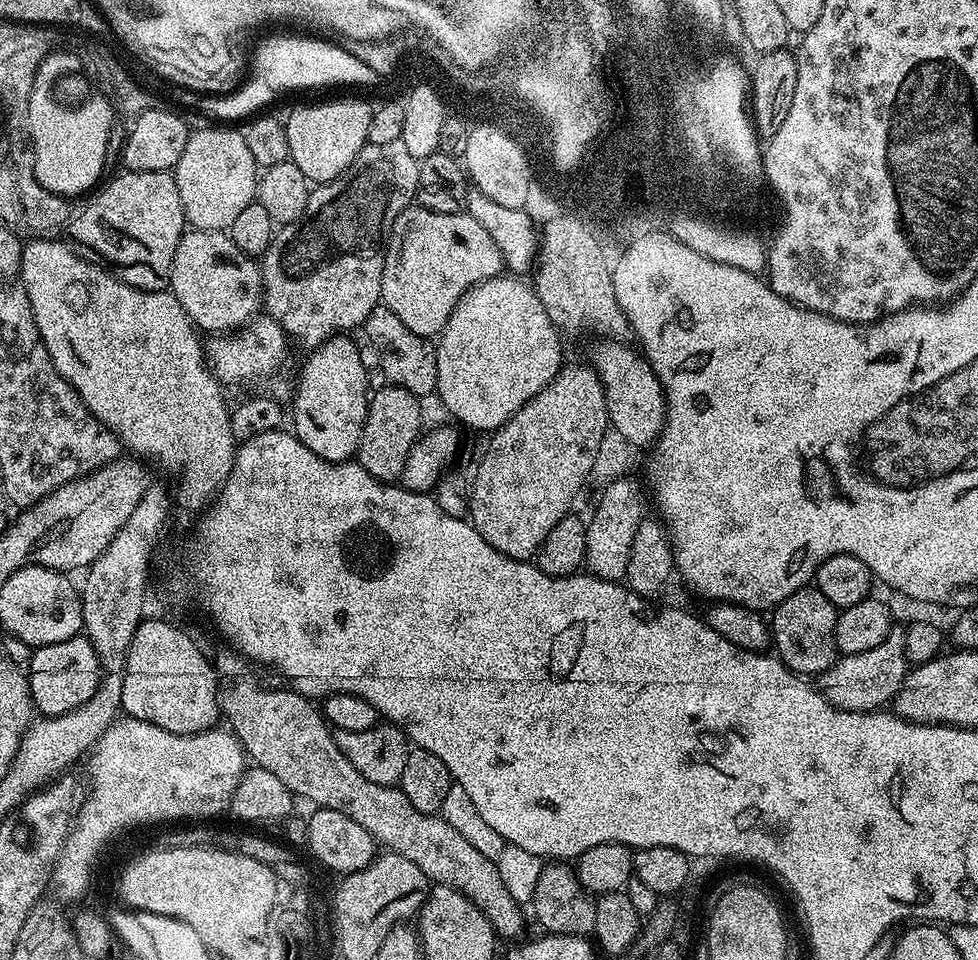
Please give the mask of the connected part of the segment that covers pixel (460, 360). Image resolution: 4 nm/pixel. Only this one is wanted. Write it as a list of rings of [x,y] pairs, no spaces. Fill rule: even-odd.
[[[501,274],[474,285],[457,302],[434,344],[438,366],[435,395],[440,396],[445,410],[454,419],[485,434],[503,427],[516,411],[555,380],[565,363],[561,333],[547,316],[533,285],[520,280],[523,279],[512,274]]]

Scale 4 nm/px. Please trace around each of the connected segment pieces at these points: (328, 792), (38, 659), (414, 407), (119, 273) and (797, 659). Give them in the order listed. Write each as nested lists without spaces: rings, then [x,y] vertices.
[[[227,651],[214,656],[216,675],[222,681],[222,691],[218,696],[222,716],[225,721],[228,719],[227,727],[239,740],[247,759],[255,767],[270,770],[274,778],[281,780],[282,786],[291,790],[293,797],[300,799],[301,796],[316,808],[338,810],[338,814],[354,818],[354,822],[358,822],[362,830],[372,835],[377,845],[383,846],[387,851],[396,852],[402,858],[410,858],[410,862],[414,862],[414,866],[418,866],[418,870],[422,870],[422,874],[428,877],[432,884],[445,884],[466,894],[484,911],[497,937],[519,934],[520,927],[524,924],[524,916],[520,913],[521,905],[512,900],[510,892],[506,890],[502,878],[499,877],[497,865],[491,859],[480,854],[439,815],[424,815],[416,810],[399,787],[375,784],[362,778],[362,774],[358,774],[358,770],[350,766],[350,760],[342,754],[342,750],[338,750],[333,729],[324,719],[321,709],[317,705],[315,708],[312,705],[315,703],[309,697],[302,696],[287,687],[272,688],[267,692],[266,689],[260,688],[259,682],[254,677],[240,676],[244,672],[245,661],[235,651]]]
[[[81,634],[66,642],[54,642],[35,649],[26,665],[28,689],[40,716],[61,716],[82,706],[100,685],[101,653]]]
[[[384,384],[383,387],[376,389],[369,397],[368,412],[366,422],[363,424],[362,438],[359,440],[359,450],[356,455],[357,463],[363,466],[368,474],[383,483],[395,483],[403,477],[406,458],[409,450],[419,439],[422,412],[420,410],[420,400],[408,390],[402,390],[396,385]]]
[[[168,174],[123,175],[117,178],[116,184],[106,185],[96,198],[85,206],[84,216],[77,215],[74,222],[67,225],[67,239],[77,256],[96,265],[97,268],[111,272],[123,284],[147,292],[163,292],[171,285],[172,255],[186,231],[182,225],[178,186]]]
[[[814,586],[799,588],[770,612],[770,640],[775,655],[791,670],[804,678],[819,677],[838,659],[836,651],[837,608]]]

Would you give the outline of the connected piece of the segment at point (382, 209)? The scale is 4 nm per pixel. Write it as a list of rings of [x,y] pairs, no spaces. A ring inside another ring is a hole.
[[[395,140],[394,142],[385,142],[384,145],[365,144],[364,148],[354,158],[351,166],[336,176],[333,180],[323,181],[319,186],[313,187],[306,202],[306,208],[302,212],[302,216],[292,224],[283,225],[273,235],[271,242],[268,244],[267,250],[262,257],[260,264],[260,287],[262,289],[262,308],[267,315],[276,320],[278,326],[284,331],[284,335],[289,341],[300,344],[308,344],[307,346],[315,346],[317,344],[325,344],[331,336],[347,333],[348,328],[359,329],[365,322],[366,318],[381,303],[380,291],[382,290],[382,270],[384,269],[384,250],[386,247],[386,237],[392,231],[392,224],[398,218],[398,214],[403,208],[409,207],[416,199],[416,188],[418,187],[418,170],[419,163],[414,159],[403,140]]]

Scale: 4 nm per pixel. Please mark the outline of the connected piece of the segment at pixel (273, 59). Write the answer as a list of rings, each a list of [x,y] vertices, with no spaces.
[[[274,34],[260,41],[253,47],[250,62],[252,73],[249,79],[256,84],[270,84],[276,88],[276,94],[282,98],[288,92],[326,86],[368,86],[379,81],[376,71],[364,62],[354,58],[341,45],[336,45],[318,38],[298,37],[290,34]]]

